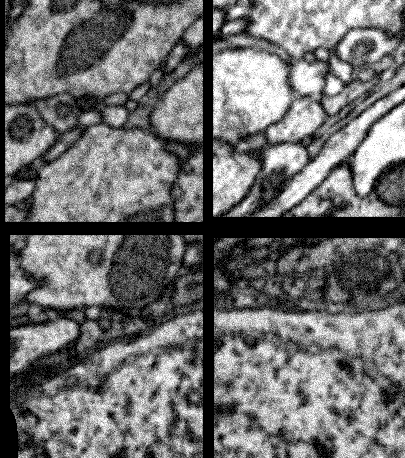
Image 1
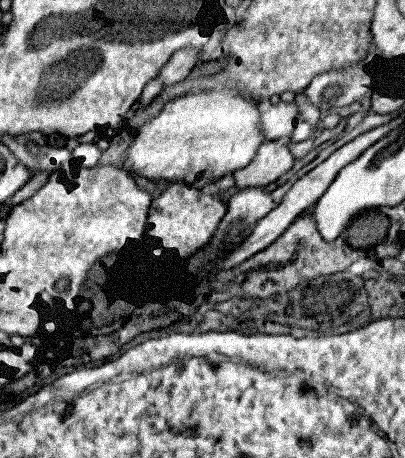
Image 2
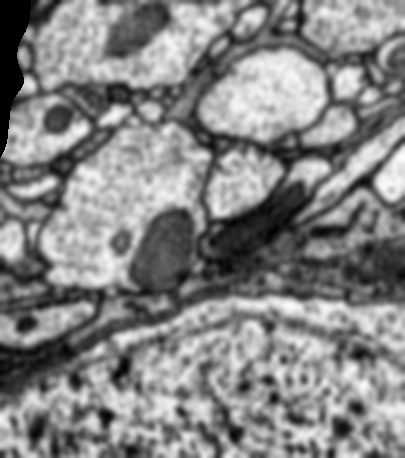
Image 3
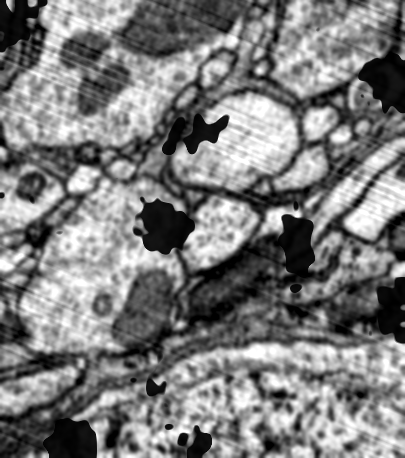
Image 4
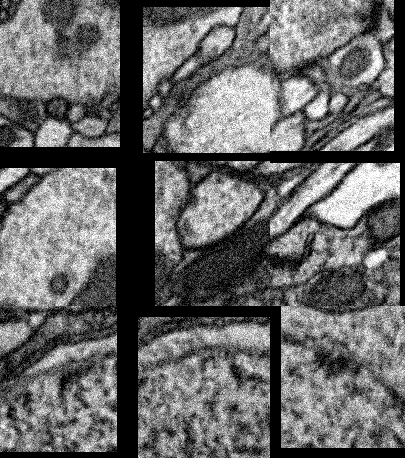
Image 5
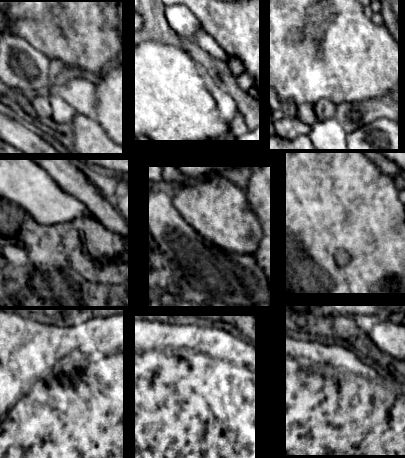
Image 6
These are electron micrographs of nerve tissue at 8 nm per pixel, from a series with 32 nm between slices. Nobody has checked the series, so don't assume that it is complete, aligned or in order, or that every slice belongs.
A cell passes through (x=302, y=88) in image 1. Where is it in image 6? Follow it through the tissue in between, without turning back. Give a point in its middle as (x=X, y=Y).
(x=78, y=94)

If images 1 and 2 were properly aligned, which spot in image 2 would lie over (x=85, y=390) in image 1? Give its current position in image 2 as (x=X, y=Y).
(x=50, y=417)

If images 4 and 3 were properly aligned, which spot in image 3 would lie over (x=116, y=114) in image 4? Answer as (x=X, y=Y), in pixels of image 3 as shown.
(x=150, y=54)

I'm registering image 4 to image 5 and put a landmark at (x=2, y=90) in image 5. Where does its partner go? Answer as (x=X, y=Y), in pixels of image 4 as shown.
(x=31, y=137)

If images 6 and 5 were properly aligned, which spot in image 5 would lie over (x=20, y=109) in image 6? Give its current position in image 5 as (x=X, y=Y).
(x=359, y=106)

